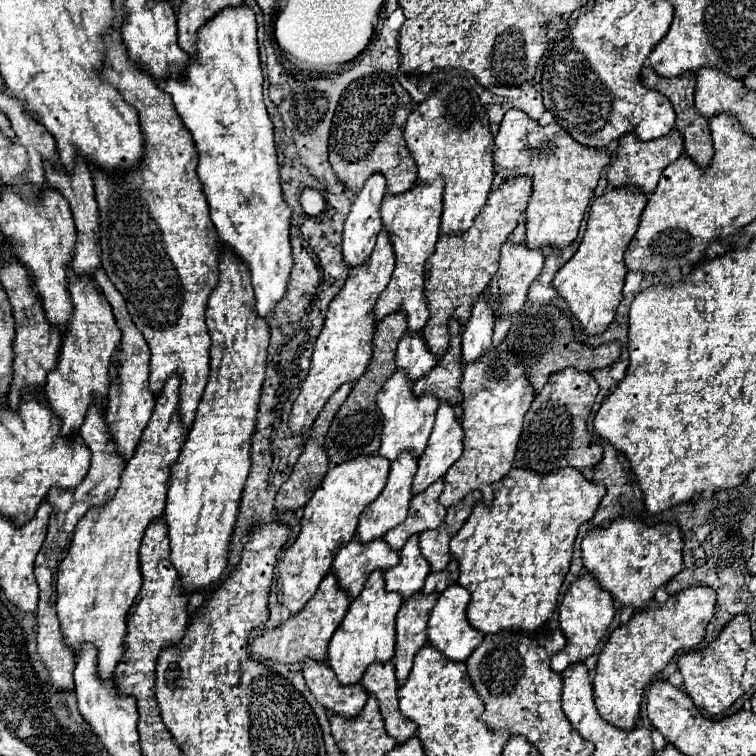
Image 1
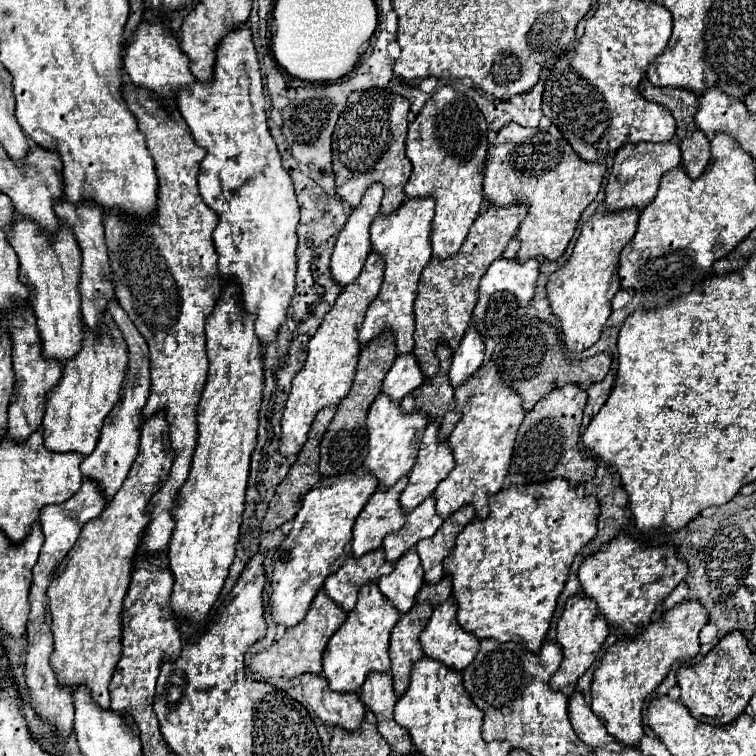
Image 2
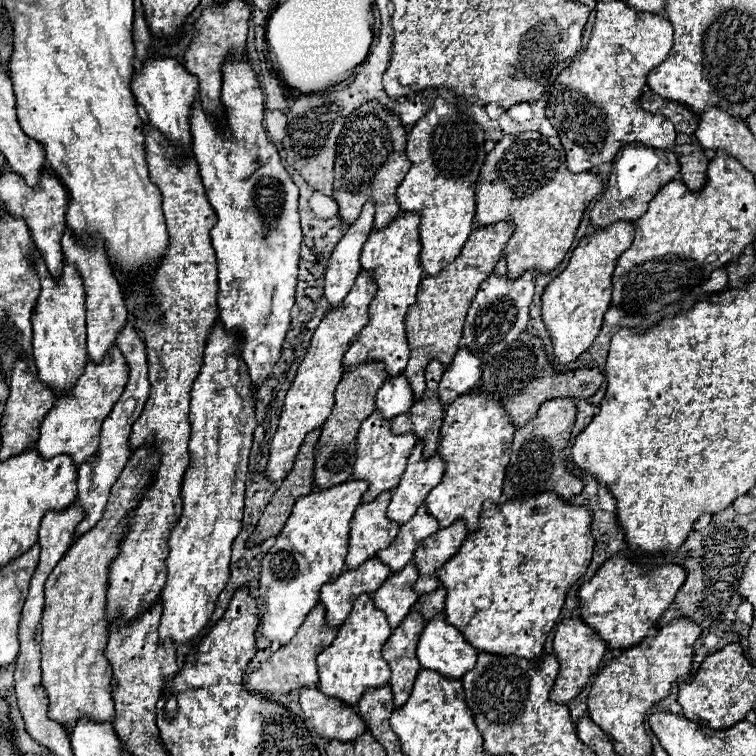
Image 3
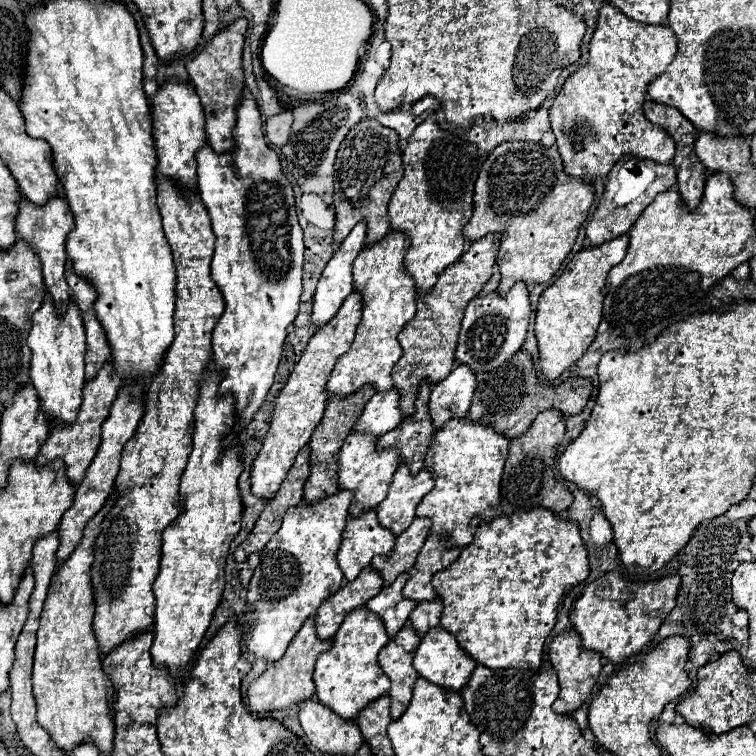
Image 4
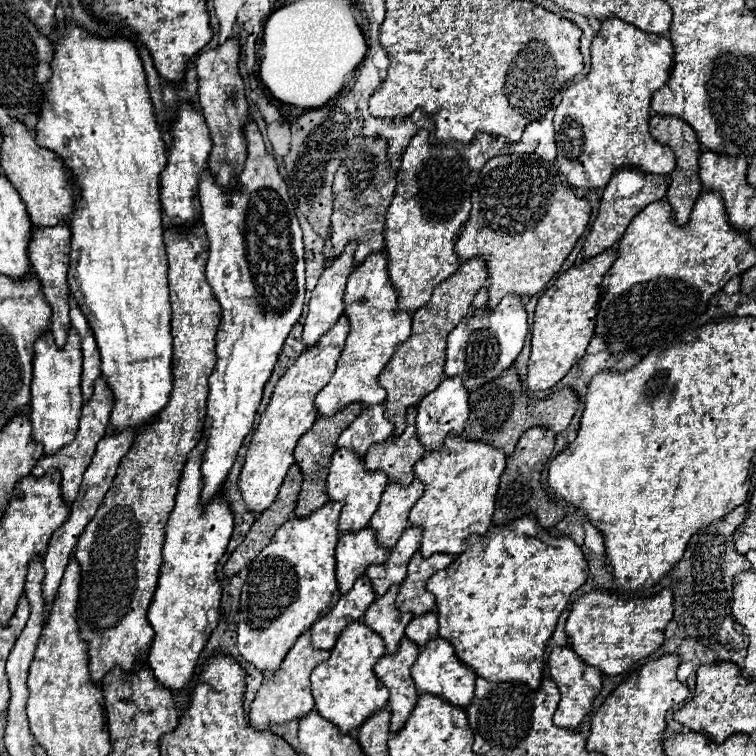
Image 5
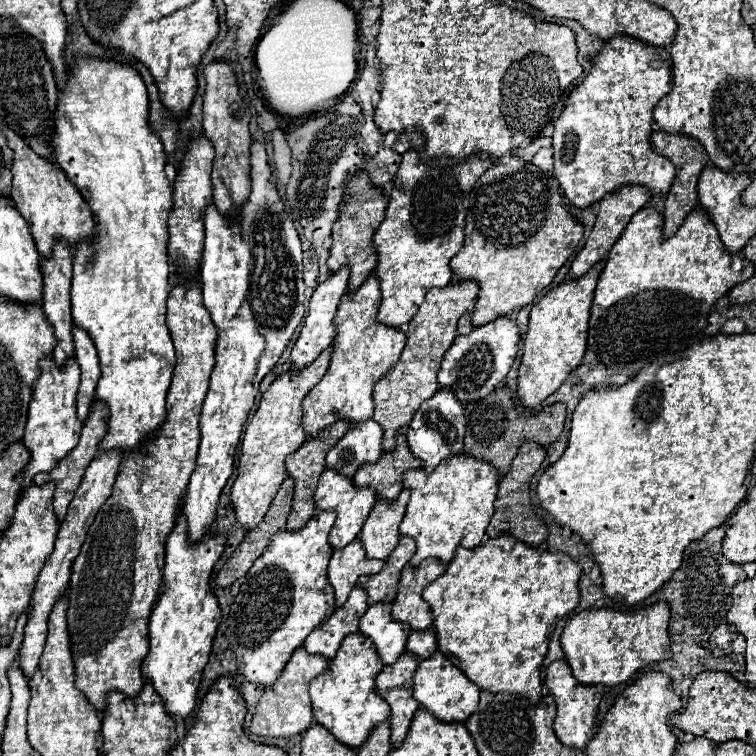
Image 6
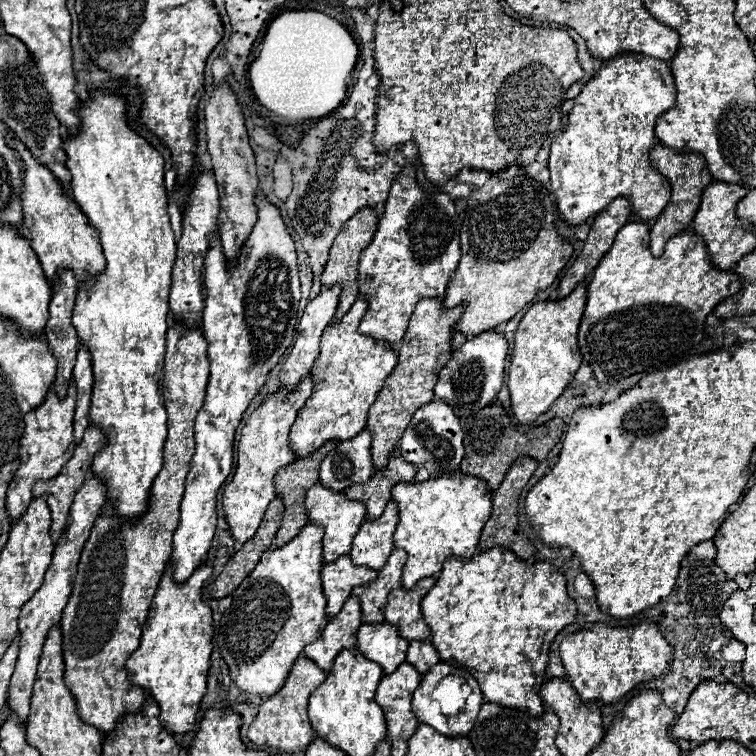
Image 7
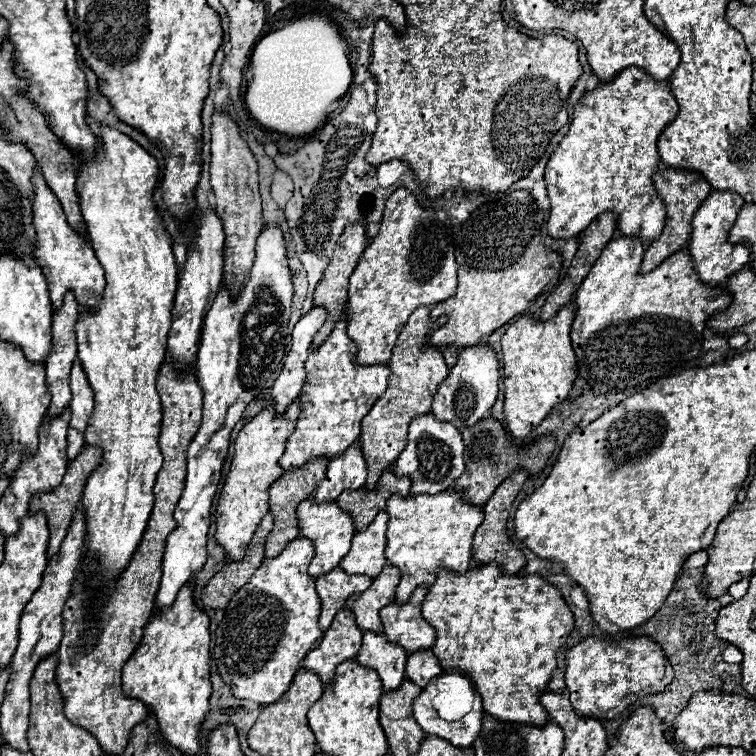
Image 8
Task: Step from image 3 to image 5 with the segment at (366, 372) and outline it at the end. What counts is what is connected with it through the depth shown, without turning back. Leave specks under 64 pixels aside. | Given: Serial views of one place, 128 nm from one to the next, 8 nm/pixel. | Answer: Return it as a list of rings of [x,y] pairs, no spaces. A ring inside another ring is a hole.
[[[354,402],[350,406],[346,406],[344,410],[340,410],[338,414],[332,414],[332,416],[318,416],[314,426],[304,434],[304,438],[298,442],[296,450],[294,450],[294,456],[296,456],[296,462],[300,464],[302,468],[302,474],[304,474],[304,482],[302,482],[302,490],[300,490],[300,496],[298,496],[298,504],[296,504],[296,516],[308,516],[312,514],[314,510],[318,510],[322,504],[328,502],[328,494],[326,494],[326,478],[328,478],[328,470],[330,470],[330,458],[336,450],[336,442],[338,442],[338,436],[350,426],[350,422],[362,412],[362,402]]]

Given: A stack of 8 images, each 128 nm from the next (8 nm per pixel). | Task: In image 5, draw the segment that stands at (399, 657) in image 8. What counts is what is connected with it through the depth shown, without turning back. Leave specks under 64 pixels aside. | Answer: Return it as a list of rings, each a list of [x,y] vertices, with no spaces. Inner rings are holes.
[[[390,586],[390,590],[384,596],[376,598],[368,606],[368,610],[362,618],[366,626],[370,626],[374,632],[378,632],[384,638],[386,652],[390,652],[390,654],[396,652],[396,648],[404,636],[404,628],[408,626],[410,618],[414,618],[396,608],[396,596],[398,596],[398,586]]]

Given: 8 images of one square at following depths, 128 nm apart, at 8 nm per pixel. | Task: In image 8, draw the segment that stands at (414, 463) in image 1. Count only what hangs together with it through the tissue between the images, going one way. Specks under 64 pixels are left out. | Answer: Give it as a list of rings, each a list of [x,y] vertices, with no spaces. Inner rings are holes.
[[[340,566],[316,578],[316,590],[322,600],[322,614],[320,614],[320,628],[330,628],[336,612],[346,606],[346,600],[366,590],[372,584],[370,576],[364,574],[346,574]]]

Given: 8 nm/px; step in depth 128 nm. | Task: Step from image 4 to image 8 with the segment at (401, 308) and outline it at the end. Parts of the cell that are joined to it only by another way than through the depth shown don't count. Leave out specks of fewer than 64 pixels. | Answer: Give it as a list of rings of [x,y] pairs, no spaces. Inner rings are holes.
[[[340,320],[332,334],[310,352],[306,362],[306,382],[300,392],[300,418],[294,434],[286,440],[286,452],[280,460],[284,470],[304,466],[316,456],[338,456],[360,436],[360,422],[372,410],[374,402],[388,386],[390,366],[354,364],[358,346],[348,336],[348,320]]]

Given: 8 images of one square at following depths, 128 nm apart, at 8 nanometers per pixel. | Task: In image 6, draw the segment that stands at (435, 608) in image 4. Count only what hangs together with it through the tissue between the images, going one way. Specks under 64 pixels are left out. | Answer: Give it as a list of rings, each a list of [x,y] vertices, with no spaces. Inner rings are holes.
[[[432,628],[412,630],[406,642],[406,650],[420,658],[428,658],[436,650],[436,632]]]

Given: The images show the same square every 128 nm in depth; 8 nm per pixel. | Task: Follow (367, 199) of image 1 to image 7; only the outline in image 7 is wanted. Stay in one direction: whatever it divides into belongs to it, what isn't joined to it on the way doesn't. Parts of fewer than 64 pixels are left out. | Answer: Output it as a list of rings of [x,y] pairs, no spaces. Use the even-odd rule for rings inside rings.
[[[332,286],[332,288],[324,288],[314,300],[310,300],[306,304],[306,310],[300,318],[300,324],[298,324],[298,330],[296,330],[296,342],[280,370],[280,384],[282,386],[288,386],[288,388],[294,388],[302,376],[306,376],[314,364],[314,360],[318,358],[320,354],[320,338],[322,338],[322,332],[324,328],[330,324],[330,320],[334,318],[334,312],[336,312],[336,306],[338,306],[338,298],[340,298],[340,292],[342,288],[340,286]]]

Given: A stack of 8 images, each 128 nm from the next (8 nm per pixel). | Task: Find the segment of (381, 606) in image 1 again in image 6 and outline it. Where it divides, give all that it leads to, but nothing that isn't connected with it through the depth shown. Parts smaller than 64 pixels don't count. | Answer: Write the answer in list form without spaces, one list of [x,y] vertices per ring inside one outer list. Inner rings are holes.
[[[348,634],[338,650],[338,654],[330,660],[328,668],[312,678],[310,682],[310,698],[314,720],[328,728],[338,742],[358,748],[364,744],[372,728],[380,722],[386,722],[390,716],[388,702],[376,692],[376,676],[382,670],[382,662],[378,662],[378,654],[374,654],[374,644],[370,638],[362,638],[362,634]]]

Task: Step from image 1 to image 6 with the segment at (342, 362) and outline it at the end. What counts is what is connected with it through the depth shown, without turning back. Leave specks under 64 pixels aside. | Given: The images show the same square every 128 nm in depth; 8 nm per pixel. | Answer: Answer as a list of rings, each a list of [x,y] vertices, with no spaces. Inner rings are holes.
[[[328,346],[306,368],[288,370],[278,380],[274,380],[274,384],[262,396],[256,414],[252,416],[250,424],[244,430],[238,476],[232,486],[232,504],[236,510],[238,522],[246,530],[250,530],[250,528],[258,526],[258,522],[262,522],[262,518],[266,516],[266,512],[276,496],[278,486],[288,476],[286,474],[286,458],[292,452],[296,452],[302,446],[302,442],[306,440],[306,432],[302,428],[302,414],[304,414],[302,400],[326,374],[330,358],[332,358],[332,350],[334,350],[334,346]]]

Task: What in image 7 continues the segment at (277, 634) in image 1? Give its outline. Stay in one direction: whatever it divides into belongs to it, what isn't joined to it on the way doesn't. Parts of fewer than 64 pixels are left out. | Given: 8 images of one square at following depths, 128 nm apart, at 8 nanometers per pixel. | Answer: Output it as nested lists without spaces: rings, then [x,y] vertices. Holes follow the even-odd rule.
[[[298,656],[296,662],[292,664],[292,670],[286,678],[286,684],[272,694],[268,700],[262,702],[258,716],[248,728],[248,738],[252,744],[266,744],[272,748],[278,748],[282,752],[296,752],[296,750],[306,750],[308,742],[314,738],[314,730],[308,720],[308,698],[314,686],[322,684],[326,678],[326,672],[318,668],[310,658]]]

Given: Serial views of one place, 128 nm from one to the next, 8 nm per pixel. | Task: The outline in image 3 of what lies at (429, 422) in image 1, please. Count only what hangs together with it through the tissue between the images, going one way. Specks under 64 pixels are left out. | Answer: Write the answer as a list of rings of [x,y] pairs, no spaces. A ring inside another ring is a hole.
[[[372,412],[360,426],[358,430],[358,450],[356,450],[356,466],[352,472],[352,480],[366,480],[368,482],[368,492],[362,496],[362,502],[372,502],[376,496],[380,496],[386,490],[392,490],[398,486],[400,476],[406,470],[408,456],[412,454],[416,446],[416,434],[414,432],[404,432],[404,434],[394,434],[392,432],[392,420],[386,420],[382,412]]]

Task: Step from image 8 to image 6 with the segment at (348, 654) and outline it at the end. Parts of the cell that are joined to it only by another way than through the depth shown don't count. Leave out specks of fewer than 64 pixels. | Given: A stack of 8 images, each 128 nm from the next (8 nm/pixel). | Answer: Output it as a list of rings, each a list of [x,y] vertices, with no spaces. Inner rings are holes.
[[[356,586],[352,588],[348,600],[336,608],[336,612],[304,640],[304,648],[310,654],[322,654],[326,658],[334,658],[342,640],[350,632],[358,632],[358,622],[368,610],[368,594]]]

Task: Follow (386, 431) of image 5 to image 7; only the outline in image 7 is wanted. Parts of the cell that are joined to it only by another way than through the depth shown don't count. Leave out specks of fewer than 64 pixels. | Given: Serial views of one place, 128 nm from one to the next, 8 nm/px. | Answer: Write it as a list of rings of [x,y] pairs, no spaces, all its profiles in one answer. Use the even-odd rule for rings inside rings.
[[[362,430],[348,442],[340,442],[320,464],[320,480],[328,488],[342,492],[352,484],[362,484],[374,474],[370,456],[372,432]]]

